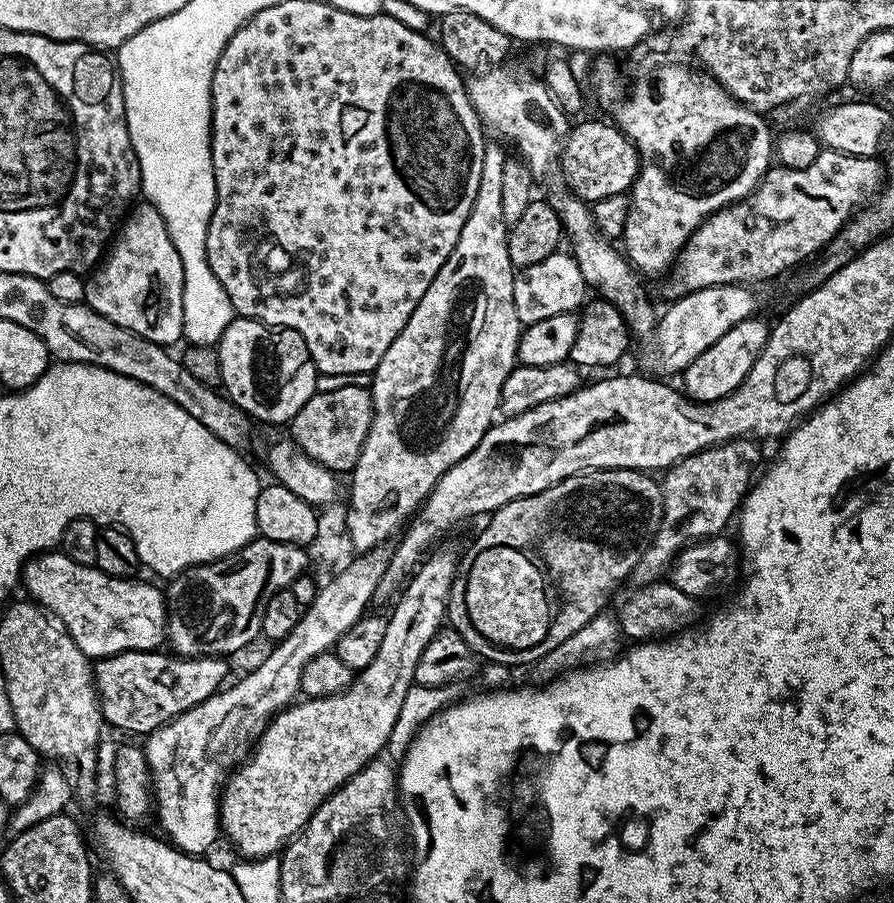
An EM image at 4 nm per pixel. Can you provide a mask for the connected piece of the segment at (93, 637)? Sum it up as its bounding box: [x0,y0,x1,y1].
[22,550,168,658]

